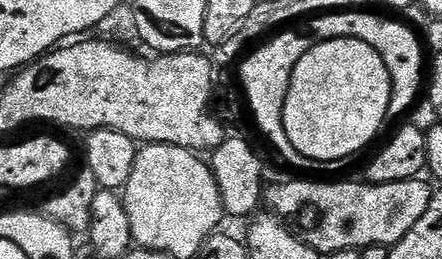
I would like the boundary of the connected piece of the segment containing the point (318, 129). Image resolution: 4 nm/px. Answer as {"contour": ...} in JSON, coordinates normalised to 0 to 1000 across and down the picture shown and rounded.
{"contour":[[[808,151],[722,158],[697,185],[663,274],[645,382],[640,486],[654,552],[715,629],[767,622],[812,591],[880,452],[885,309],[871,228]]]}

